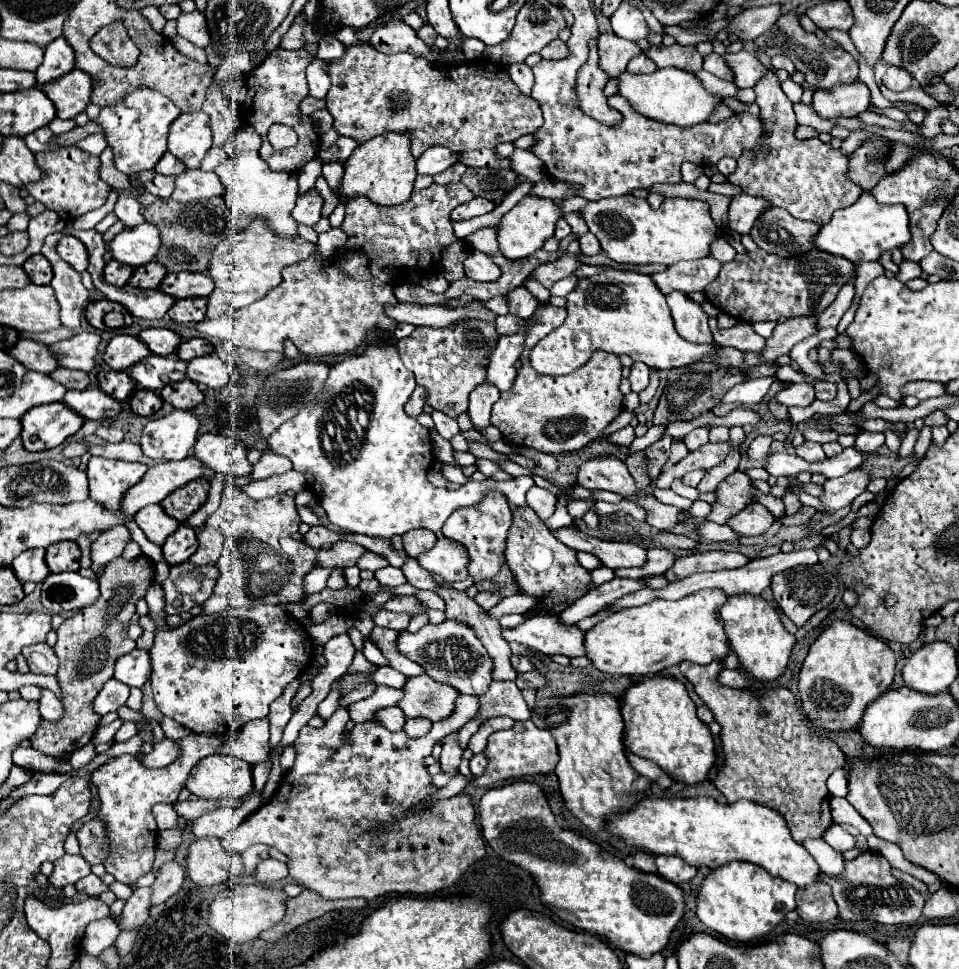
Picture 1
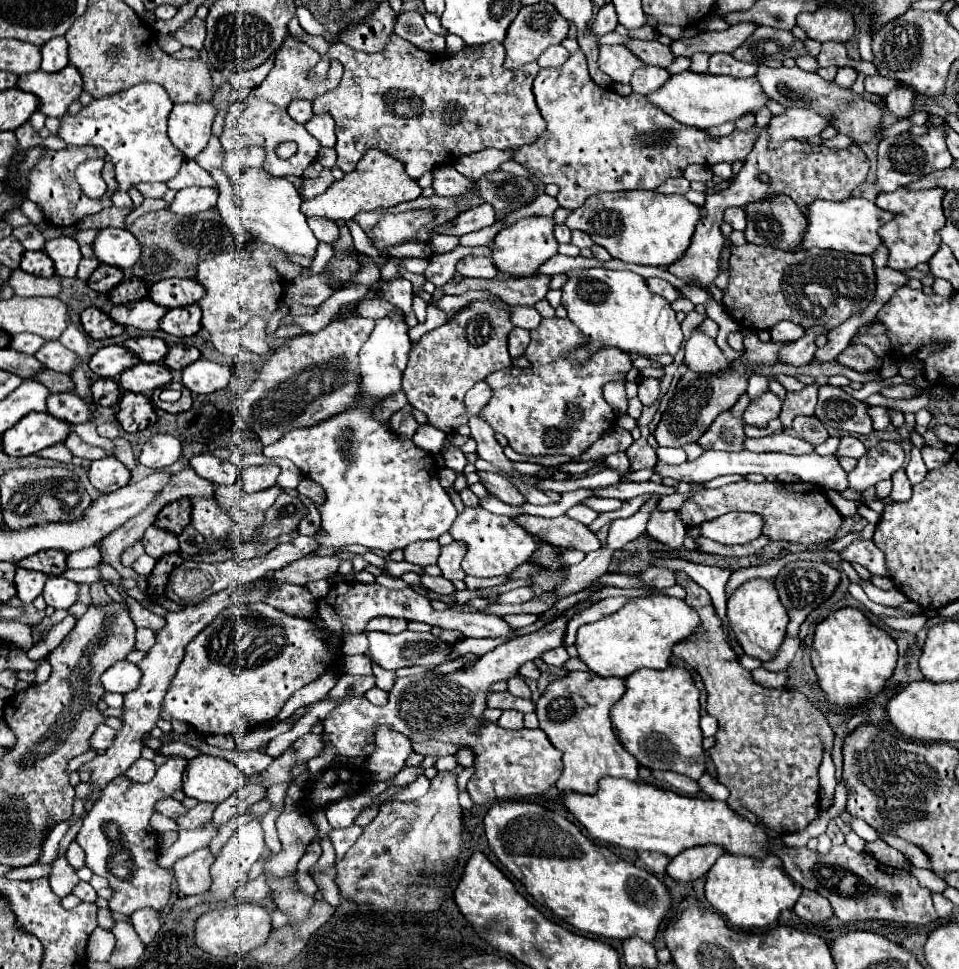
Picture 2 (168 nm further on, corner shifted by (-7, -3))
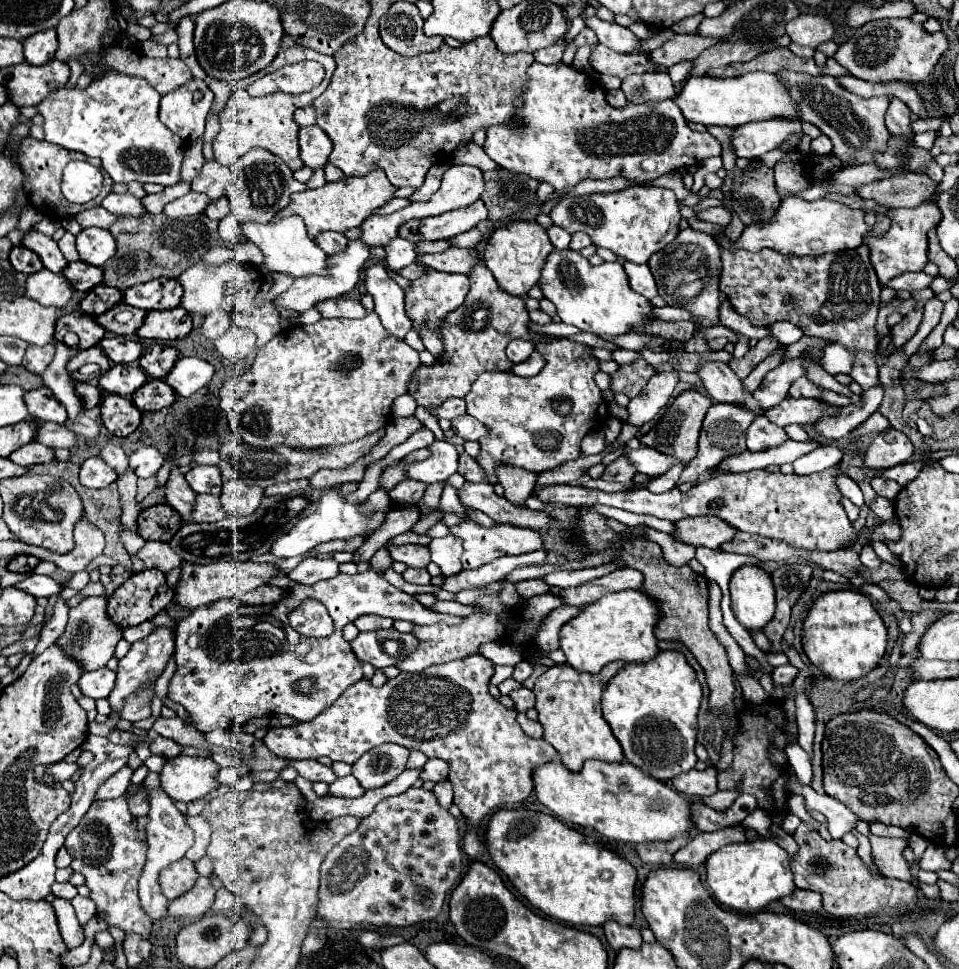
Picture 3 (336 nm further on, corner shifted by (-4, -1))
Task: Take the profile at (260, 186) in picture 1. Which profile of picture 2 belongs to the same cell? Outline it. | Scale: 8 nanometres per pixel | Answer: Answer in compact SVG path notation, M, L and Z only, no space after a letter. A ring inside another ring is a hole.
M247 169L239 177L239 199L241 199L241 221L245 229L261 239L263 243L281 247L285 253L297 253L297 255L307 255L313 257L317 243L313 231L307 225L305 215L301 213L301 197L297 187L287 181L285 177L275 177L269 175L265 169Z

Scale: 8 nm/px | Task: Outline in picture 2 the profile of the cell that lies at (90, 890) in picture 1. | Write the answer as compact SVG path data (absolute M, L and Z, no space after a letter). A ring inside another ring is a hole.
M81 881L75 889L73 889L73 895L77 895L81 901L97 901L97 891L91 887L91 883L85 883Z

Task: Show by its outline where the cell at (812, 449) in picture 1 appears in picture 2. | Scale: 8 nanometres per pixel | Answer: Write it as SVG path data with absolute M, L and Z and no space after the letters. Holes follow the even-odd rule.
M775 433L759 439L745 439L745 449L753 453L765 453L765 451L783 451L791 455L807 455L813 453L815 447L809 445L807 441L793 437L789 433Z

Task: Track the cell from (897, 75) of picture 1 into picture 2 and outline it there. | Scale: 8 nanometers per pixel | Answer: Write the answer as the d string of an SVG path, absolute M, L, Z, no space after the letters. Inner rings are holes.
M897 85L897 87L885 97L885 103L887 103L887 107L889 107L889 111L891 111L893 115L905 117L905 115L911 111L911 107L913 107L913 97L915 97L913 89L909 89L909 87L905 87L905 85Z

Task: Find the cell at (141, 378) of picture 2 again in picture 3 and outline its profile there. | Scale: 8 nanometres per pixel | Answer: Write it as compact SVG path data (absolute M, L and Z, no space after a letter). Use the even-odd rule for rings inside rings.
M132 363L132 365L112 365L104 375L98 377L98 387L102 391L106 391L106 393L130 397L146 381L148 381L148 377L138 367L138 363Z

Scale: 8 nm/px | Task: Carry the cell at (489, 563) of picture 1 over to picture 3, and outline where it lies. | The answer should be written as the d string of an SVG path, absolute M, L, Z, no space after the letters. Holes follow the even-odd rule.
M462 521L458 527L452 527L450 533L462 537L462 541L464 541L464 555L462 555L464 569L476 569L476 567L482 567L482 565L498 559L498 557L522 555L522 553L536 551L542 547L542 539L538 533L534 533L530 529L520 529L514 525L496 525L492 529L484 529L484 527L476 525L474 521Z

